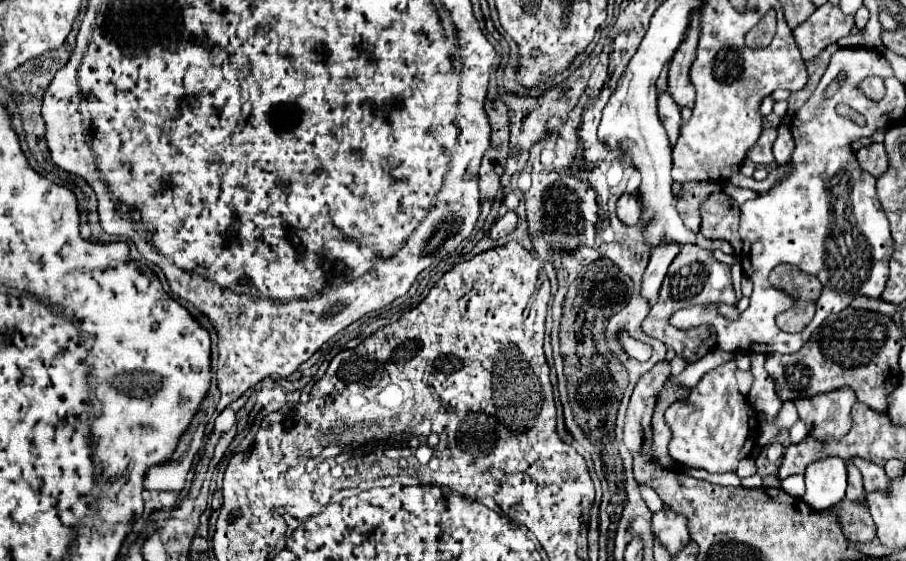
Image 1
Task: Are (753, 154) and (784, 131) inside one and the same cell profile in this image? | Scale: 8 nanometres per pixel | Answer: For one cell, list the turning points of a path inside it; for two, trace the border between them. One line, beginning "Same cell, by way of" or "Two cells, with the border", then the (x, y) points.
Two cells, with the border (775, 165), (774, 153), (772, 148), (775, 139), (777, 139), (777, 129)

